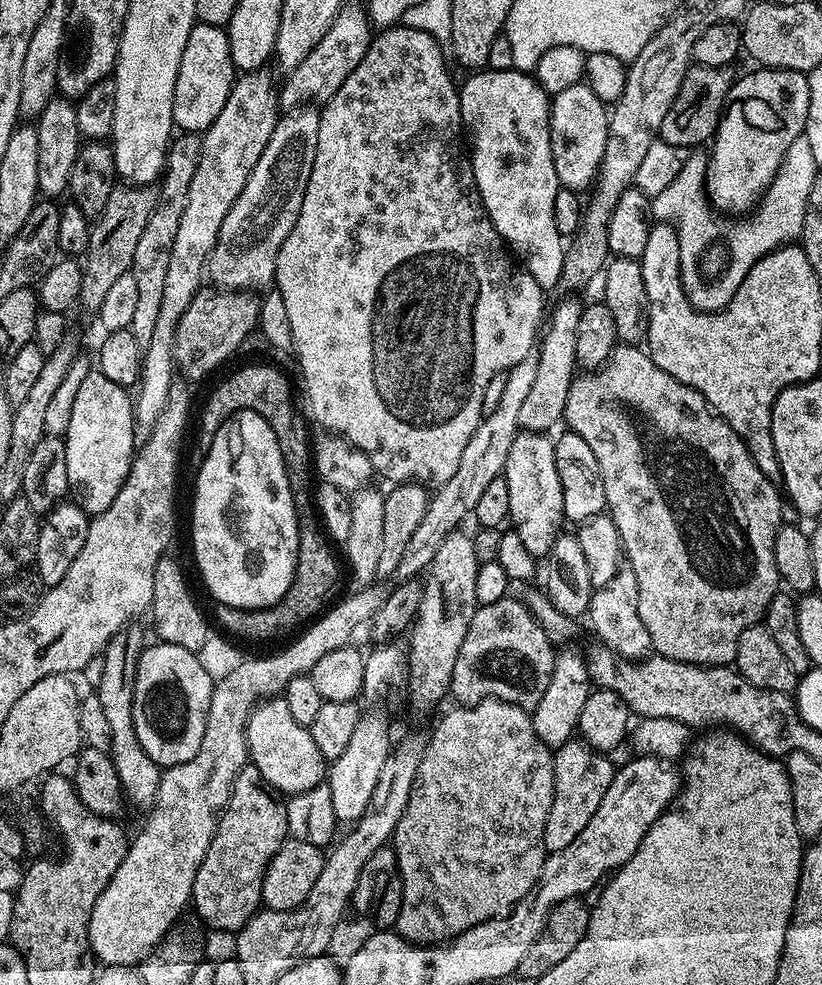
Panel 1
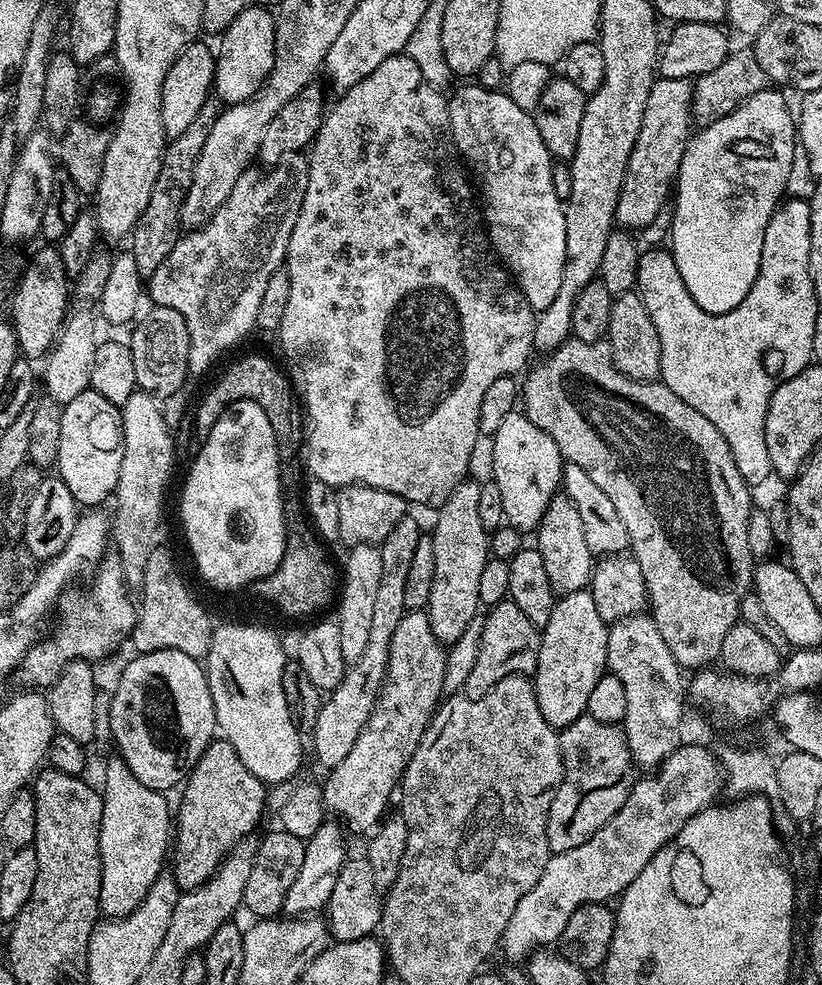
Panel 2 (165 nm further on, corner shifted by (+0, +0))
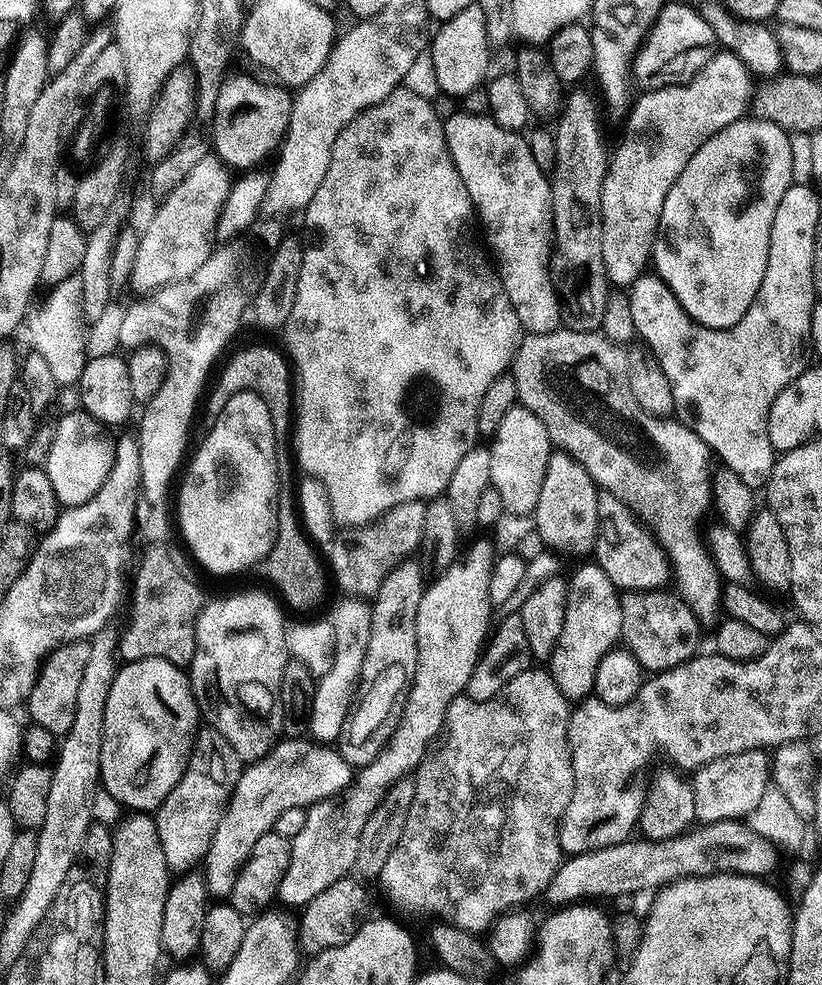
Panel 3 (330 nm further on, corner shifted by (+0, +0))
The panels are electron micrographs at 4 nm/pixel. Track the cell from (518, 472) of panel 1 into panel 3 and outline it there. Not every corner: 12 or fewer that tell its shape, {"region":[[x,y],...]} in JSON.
{"region":[[529,408],[490,438],[491,488],[531,517],[553,446]]}

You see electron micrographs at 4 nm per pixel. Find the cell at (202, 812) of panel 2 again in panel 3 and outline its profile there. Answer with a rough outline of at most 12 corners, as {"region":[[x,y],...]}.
{"region":[[215,726],[154,813],[172,874],[203,861],[242,771]]}

